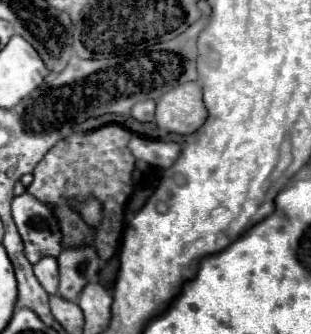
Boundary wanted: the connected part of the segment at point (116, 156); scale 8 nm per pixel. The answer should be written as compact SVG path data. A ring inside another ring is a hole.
M105 125L95 131L87 133L73 133L71 137L59 141L55 147L47 151L47 155L39 163L39 171L47 181L33 181L29 185L29 193L53 207L53 213L61 227L61 245L67 247L83 247L93 245L97 249L97 255L101 261L107 261L117 247L117 239L121 237L123 229L123 203L133 191L131 173L135 167L135 157L129 153L127 143L133 137L133 133L121 125ZM123 179L125 179L125 195L123 195ZM95 197L103 205L103 219L97 227L81 225L83 217L79 211L73 211L77 203Z

